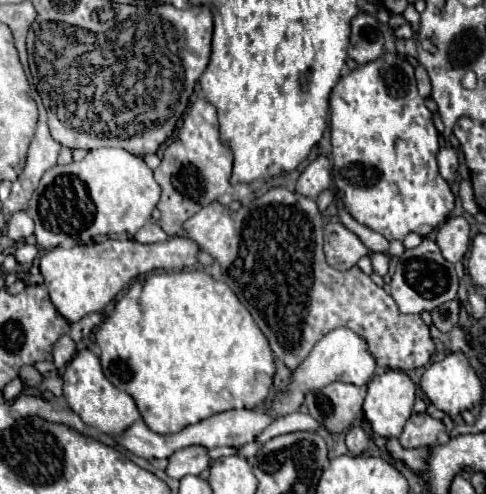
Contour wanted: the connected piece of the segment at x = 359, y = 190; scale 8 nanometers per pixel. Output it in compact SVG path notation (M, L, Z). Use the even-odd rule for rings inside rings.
M386 54L384 58L362 64L340 78L330 96L330 110L332 176L346 210L360 224L372 228L390 242L404 240L410 232L426 238L432 230L442 226L454 210L454 194L438 172L438 130L434 128L432 112L418 94L414 68L398 54Z

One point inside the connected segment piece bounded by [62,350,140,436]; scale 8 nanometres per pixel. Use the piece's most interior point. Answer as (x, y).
(89, 393)

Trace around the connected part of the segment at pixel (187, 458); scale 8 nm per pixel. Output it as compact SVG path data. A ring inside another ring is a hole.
M188 446L182 450L176 450L170 458L168 458L168 466L166 466L166 474L170 478L184 478L188 474L200 474L210 466L208 460L208 452L202 450L202 446Z

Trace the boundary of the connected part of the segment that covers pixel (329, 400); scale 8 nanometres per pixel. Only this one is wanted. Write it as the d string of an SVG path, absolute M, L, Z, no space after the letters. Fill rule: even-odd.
M334 382L306 396L310 416L314 416L328 432L346 430L360 414L366 390L354 384Z

